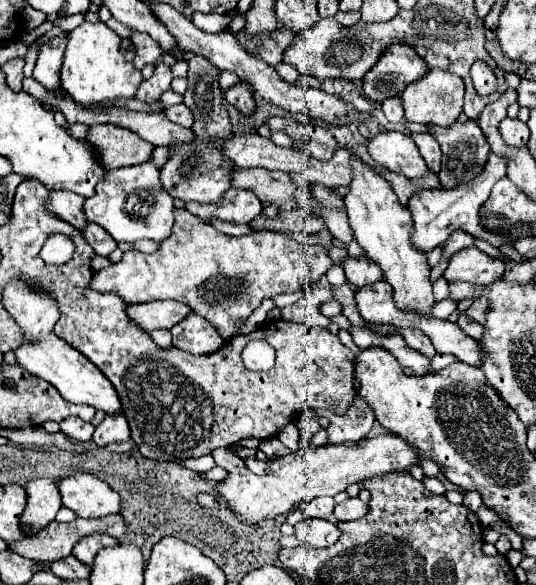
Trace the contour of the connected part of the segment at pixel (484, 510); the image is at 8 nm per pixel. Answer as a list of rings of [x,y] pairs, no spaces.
[[[484,505],[478,509],[476,515],[478,515],[478,519],[482,521],[482,525],[486,525],[486,527],[490,527],[490,525],[494,525],[494,523],[508,527],[508,523],[506,523],[498,513],[494,513],[492,509],[488,509],[488,507],[484,507]]]

